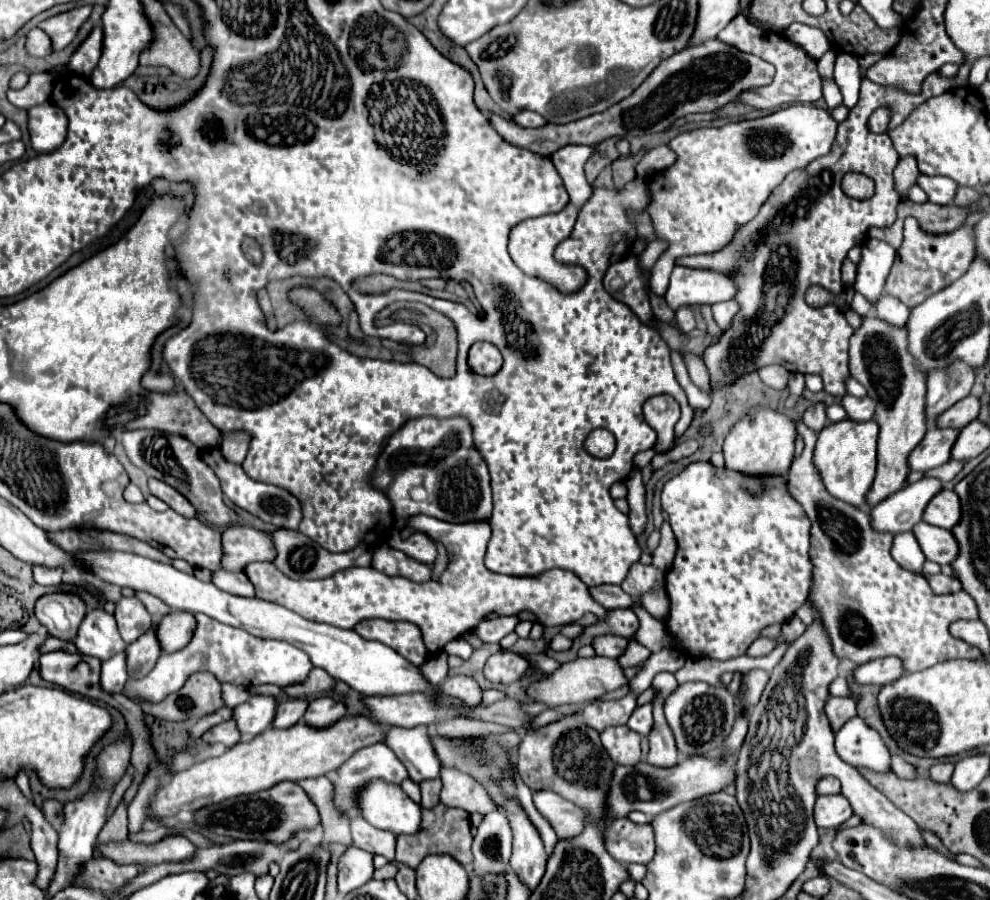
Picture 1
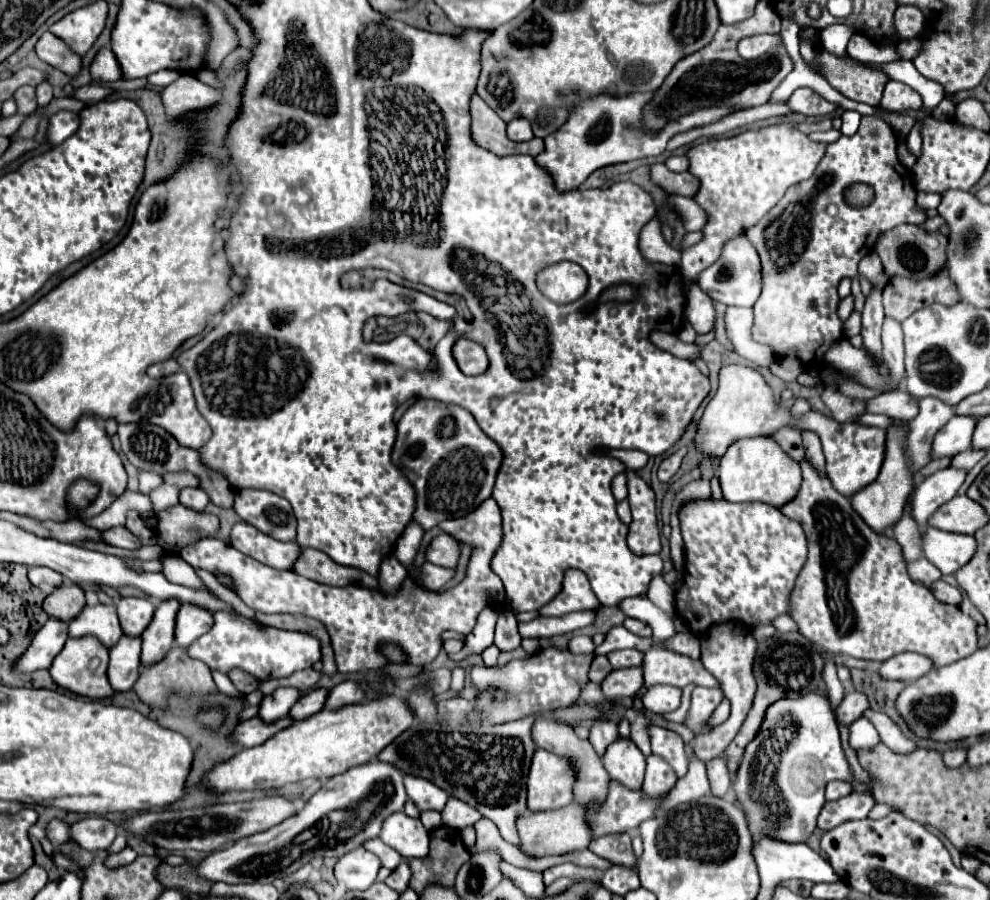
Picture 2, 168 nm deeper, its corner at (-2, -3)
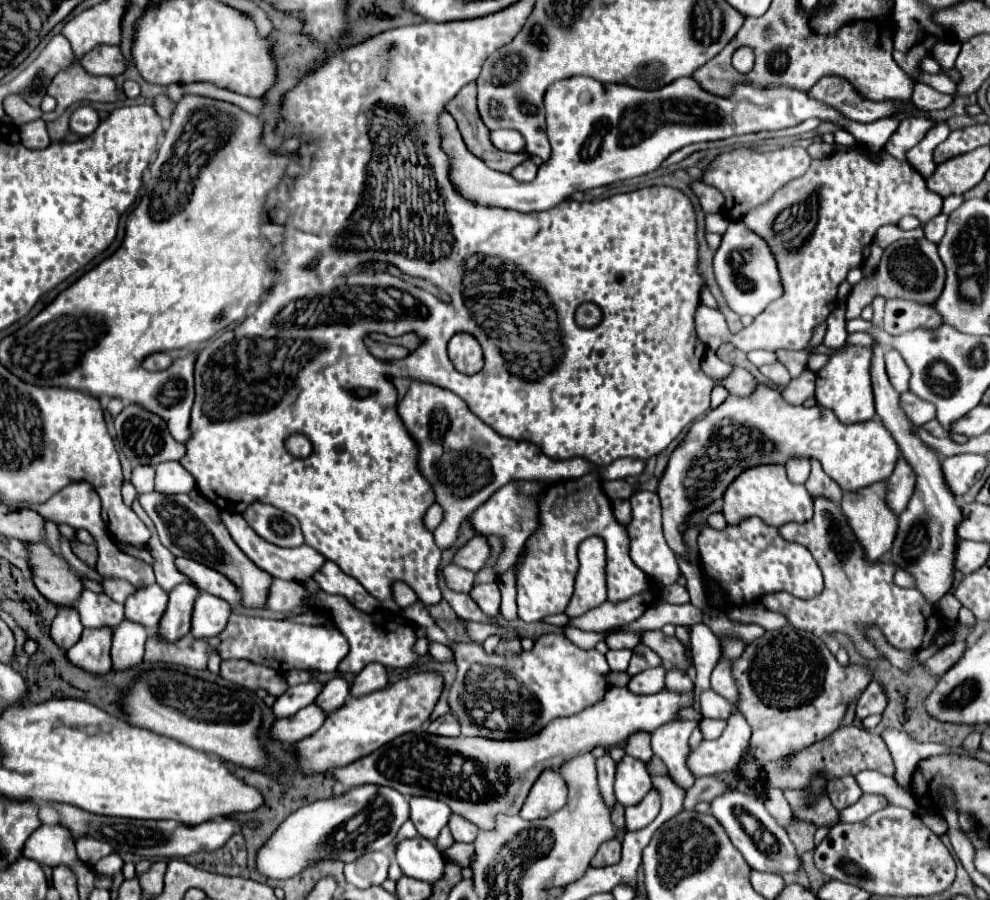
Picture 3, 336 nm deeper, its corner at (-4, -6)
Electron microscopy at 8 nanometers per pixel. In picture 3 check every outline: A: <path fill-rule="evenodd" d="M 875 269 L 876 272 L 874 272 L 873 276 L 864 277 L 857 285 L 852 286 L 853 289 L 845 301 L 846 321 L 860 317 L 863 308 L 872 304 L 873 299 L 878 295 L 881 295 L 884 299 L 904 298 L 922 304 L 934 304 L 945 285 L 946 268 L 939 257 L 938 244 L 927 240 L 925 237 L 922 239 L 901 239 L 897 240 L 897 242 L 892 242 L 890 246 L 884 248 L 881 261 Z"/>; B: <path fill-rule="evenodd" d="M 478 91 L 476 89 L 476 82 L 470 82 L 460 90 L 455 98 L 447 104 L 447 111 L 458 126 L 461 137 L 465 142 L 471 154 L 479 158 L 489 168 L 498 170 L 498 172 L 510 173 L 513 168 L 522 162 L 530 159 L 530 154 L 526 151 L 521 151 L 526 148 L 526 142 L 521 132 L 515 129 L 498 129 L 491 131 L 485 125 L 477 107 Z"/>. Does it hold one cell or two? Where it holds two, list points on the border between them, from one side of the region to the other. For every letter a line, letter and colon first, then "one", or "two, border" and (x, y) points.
A: one
B: two, border (492, 131), (489, 135), (490, 141), (497, 148), (513, 152), (521, 151)

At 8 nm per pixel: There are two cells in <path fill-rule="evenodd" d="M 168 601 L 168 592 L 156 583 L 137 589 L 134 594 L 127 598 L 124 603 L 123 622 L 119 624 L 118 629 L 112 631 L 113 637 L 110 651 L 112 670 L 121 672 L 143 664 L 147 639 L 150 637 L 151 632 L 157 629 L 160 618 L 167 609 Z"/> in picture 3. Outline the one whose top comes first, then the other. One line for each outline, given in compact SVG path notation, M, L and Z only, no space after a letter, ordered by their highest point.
M159 584L139 588L124 603L124 619L153 632L167 609L169 594Z
M123 619L118 629L112 633L110 651L112 670L121 672L122 670L129 670L133 666L142 665L145 645L151 631L146 630L145 626Z

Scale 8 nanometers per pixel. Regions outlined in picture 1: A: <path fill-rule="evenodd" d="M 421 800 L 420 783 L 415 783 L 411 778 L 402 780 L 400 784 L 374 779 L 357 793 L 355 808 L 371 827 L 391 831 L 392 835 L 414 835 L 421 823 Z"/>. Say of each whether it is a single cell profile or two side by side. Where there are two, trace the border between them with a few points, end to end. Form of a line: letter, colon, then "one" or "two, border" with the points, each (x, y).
A: two, border (400, 784), (402, 791), (419, 804)

